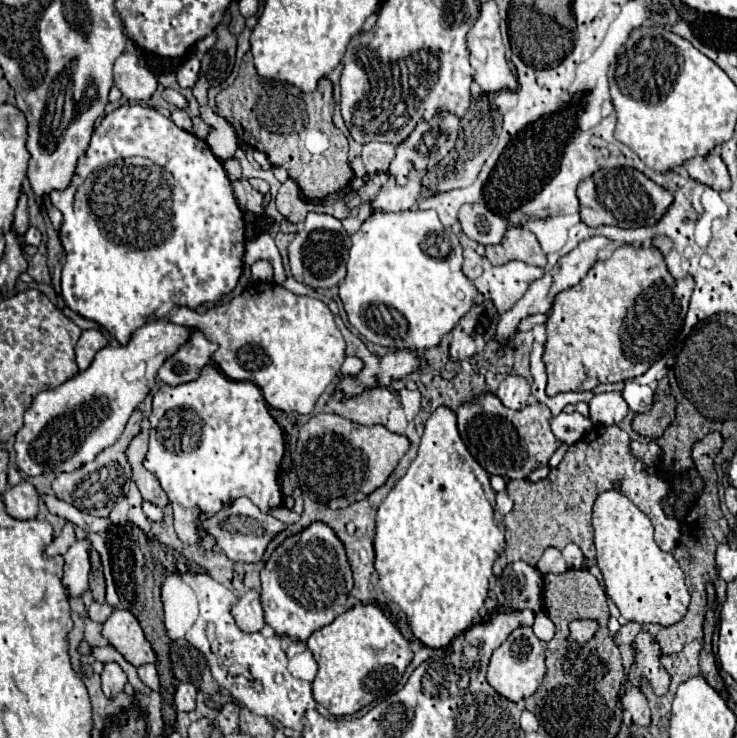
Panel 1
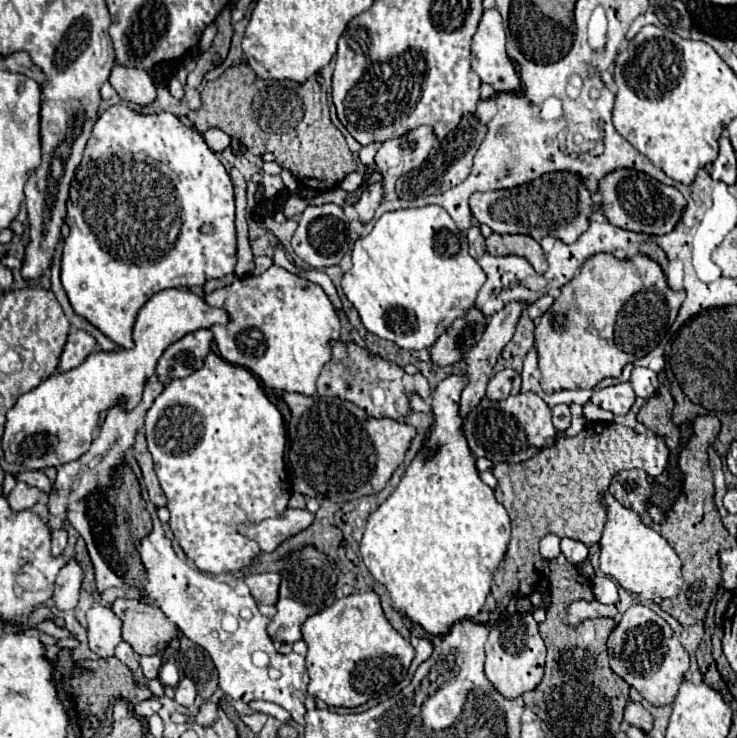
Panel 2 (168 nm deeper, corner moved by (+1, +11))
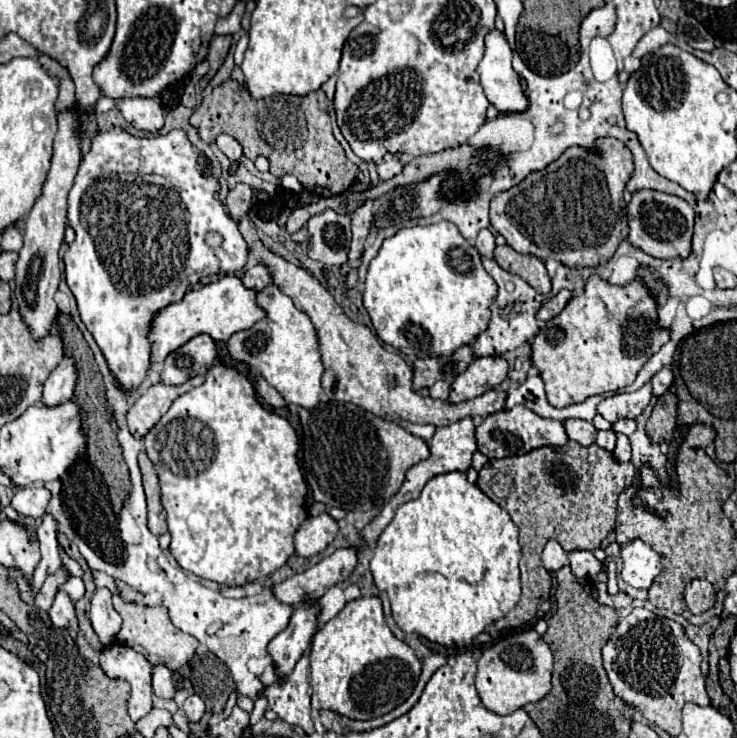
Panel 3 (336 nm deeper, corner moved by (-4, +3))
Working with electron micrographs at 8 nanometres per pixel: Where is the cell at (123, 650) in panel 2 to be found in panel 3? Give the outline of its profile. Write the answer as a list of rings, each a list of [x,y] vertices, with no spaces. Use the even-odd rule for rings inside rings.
[[[113,643],[101,649],[101,669],[111,679],[125,679],[131,685],[129,715],[141,719],[151,709],[151,671],[153,665],[137,651],[123,643]]]

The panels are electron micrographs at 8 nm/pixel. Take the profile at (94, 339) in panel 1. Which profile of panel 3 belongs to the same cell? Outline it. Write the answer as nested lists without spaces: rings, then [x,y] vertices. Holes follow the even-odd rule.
[[[63,357],[63,361],[53,369],[53,373],[49,375],[49,379],[43,385],[41,403],[47,407],[55,407],[55,405],[69,401],[73,397],[75,381],[77,381],[77,371],[75,371],[73,359]]]

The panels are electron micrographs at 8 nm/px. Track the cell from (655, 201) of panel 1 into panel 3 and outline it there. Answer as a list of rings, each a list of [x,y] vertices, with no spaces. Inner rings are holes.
[[[637,191],[629,203],[629,237],[627,241],[641,249],[643,253],[657,259],[685,259],[691,253],[691,235],[693,235],[693,217],[695,211],[691,205],[675,195],[659,191]]]

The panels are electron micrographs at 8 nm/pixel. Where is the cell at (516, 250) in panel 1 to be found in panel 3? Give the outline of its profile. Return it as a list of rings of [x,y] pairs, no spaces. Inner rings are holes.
[[[503,245],[503,247],[495,247],[495,261],[499,263],[501,269],[527,281],[537,293],[551,291],[551,279],[547,275],[545,265],[539,259],[531,255],[521,255],[509,245]]]

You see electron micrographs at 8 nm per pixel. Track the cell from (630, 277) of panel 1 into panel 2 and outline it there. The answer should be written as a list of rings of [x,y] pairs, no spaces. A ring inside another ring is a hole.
[[[612,253],[592,255],[536,325],[544,393],[592,389],[606,377],[620,377],[626,363],[642,359],[664,339],[684,297],[686,291],[674,291],[662,267],[644,253],[632,259],[618,259]]]

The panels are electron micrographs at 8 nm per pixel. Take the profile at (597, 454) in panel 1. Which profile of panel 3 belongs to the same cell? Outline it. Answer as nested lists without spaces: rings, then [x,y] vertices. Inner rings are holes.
[[[569,441],[563,447],[539,447],[525,455],[513,455],[503,459],[489,459],[477,477],[477,487],[491,497],[495,503],[505,503],[507,513],[511,515],[513,523],[519,529],[519,543],[521,543],[521,585],[523,595],[517,607],[503,619],[503,629],[513,629],[529,623],[543,597],[549,595],[551,581],[547,571],[541,565],[541,551],[549,539],[557,539],[566,552],[574,550],[597,549],[601,541],[609,535],[615,523],[615,503],[617,497],[625,487],[633,481],[633,463],[619,463],[611,451],[601,449],[599,445],[581,447],[577,441]]]

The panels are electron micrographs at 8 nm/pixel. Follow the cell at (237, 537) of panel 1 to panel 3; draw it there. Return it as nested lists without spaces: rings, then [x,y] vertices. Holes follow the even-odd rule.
[[[329,513],[309,517],[295,533],[295,551],[301,557],[319,555],[337,535],[337,521]]]

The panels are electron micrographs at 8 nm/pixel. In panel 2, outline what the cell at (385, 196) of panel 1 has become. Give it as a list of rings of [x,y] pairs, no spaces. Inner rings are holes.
[[[374,183],[372,187],[366,187],[366,191],[362,193],[360,201],[356,203],[356,211],[360,215],[360,221],[368,223],[376,211],[376,207],[384,201],[384,185],[382,183]]]

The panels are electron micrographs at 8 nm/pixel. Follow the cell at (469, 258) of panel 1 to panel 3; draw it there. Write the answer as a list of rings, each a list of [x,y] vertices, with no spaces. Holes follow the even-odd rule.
[[[481,229],[479,237],[477,237],[477,251],[485,257],[493,257],[493,249],[495,249],[495,237],[489,229]]]

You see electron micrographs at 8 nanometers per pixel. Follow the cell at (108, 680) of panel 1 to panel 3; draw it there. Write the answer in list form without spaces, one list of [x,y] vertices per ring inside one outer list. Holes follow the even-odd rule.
[[[95,589],[93,591],[93,599],[91,599],[91,623],[95,633],[99,635],[103,647],[111,645],[115,641],[115,635],[121,629],[121,615],[113,609],[111,605],[111,591],[109,589]]]

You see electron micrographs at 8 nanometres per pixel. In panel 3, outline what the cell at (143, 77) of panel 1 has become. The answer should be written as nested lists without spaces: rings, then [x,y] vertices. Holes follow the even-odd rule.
[[[119,99],[117,105],[123,117],[139,131],[157,133],[165,125],[165,113],[157,99]]]

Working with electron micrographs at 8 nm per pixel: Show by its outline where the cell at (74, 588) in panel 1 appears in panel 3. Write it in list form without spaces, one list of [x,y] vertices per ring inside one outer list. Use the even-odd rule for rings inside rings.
[[[59,591],[53,607],[49,609],[49,619],[57,629],[67,629],[69,623],[75,621],[75,603],[69,599],[65,591]]]

